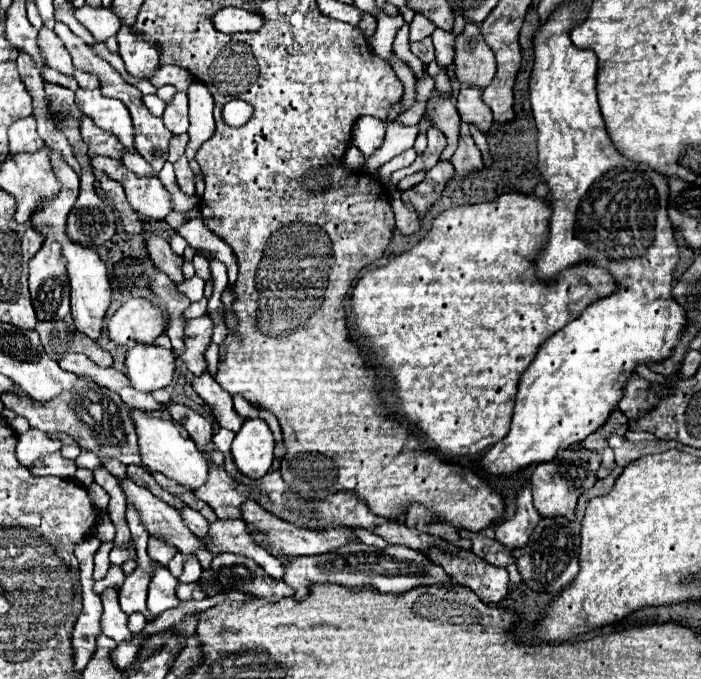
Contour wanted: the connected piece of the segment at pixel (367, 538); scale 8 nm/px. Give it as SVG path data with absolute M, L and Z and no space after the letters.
M353 528L353 534L357 536L357 540L359 542L363 542L363 544L367 544L367 546L375 546L375 548L387 548L387 544L379 538L379 536L375 536L375 534L371 534L371 532L367 532L367 530L359 530L359 528Z

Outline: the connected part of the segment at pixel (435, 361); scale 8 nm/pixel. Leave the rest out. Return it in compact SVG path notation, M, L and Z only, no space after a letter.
M517 192L503 194L503 196L499 196L491 202L483 202L483 204L463 204L463 206L449 208L441 216L435 218L429 234L417 246L413 246L413 250L409 250L401 256L393 256L387 266L373 268L373 270L365 272L353 290L353 306L351 308L353 308L357 330L371 340L373 352L383 360L383 364L393 374L393 378L397 382L397 392L399 392L397 410L401 410L403 420L407 420L415 430L419 430L423 436L433 440L439 446L439 454L443 454L447 458L473 456L481 450L491 448L491 444L497 444L499 440L503 440L503 436L507 436L507 428L511 424L519 376L525 372L525 368L529 368L539 346L547 338L551 338L557 330L561 330L565 324L575 320L575 316L579 316L589 304L593 304L599 298L607 298L607 296L611 296L611 292L617 290L615 278L601 266L595 266L593 262L575 264L573 268L559 272L559 276L555 276L555 280L539 280L537 278L535 258L539 256L539 252L543 250L543 246L549 240L549 220L551 220L551 206L547 204L547 200L541 200L533 194L529 196L529 194L517 194Z

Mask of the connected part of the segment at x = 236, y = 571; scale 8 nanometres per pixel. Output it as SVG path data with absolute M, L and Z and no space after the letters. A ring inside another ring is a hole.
M237 554L215 556L211 568L203 570L199 582L201 582L203 590L207 592L207 596L215 596L219 592L229 592L229 590L239 590L239 592L247 592L247 594L253 594L253 596L265 598L265 600L281 600L281 598L295 594L295 590L291 586L287 586L283 580L275 580L275 578L267 576L265 570L261 566L257 566L253 560L249 560L245 556L237 556Z

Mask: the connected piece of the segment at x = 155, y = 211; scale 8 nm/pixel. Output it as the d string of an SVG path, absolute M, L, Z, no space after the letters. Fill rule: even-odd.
M95 156L91 164L95 170L117 180L125 188L129 204L141 216L163 220L167 212L171 212L171 194L167 192L167 188L163 188L157 178L139 178L131 170L127 170L119 160L111 160L105 156Z

